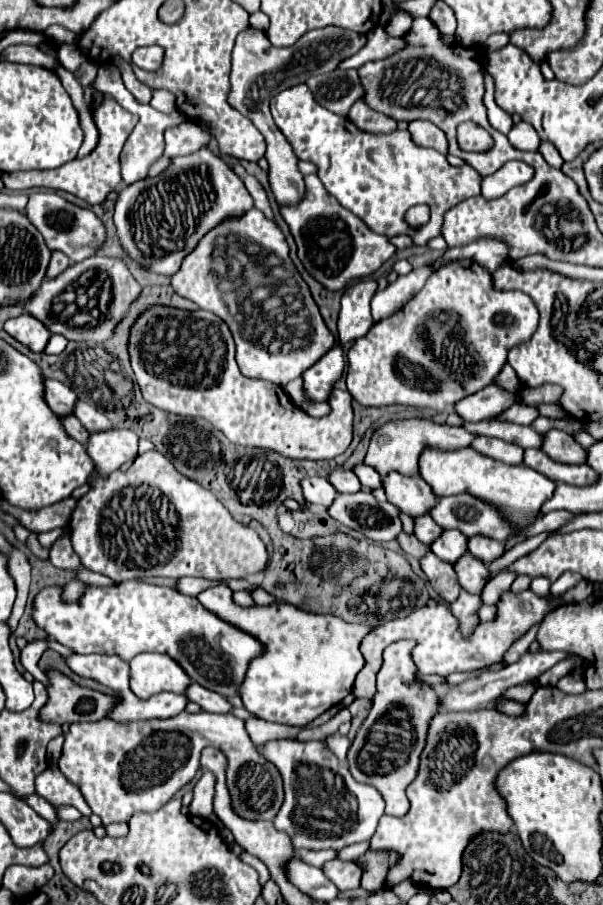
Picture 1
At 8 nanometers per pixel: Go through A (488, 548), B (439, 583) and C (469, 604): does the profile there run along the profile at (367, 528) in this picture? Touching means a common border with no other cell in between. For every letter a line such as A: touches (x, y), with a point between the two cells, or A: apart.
A: apart
B: apart
C: apart

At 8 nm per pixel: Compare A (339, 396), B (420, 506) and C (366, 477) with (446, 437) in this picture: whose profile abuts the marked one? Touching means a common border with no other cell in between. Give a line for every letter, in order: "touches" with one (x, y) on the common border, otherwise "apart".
A: apart
B: touches (399, 473)
C: touches (373, 467)

